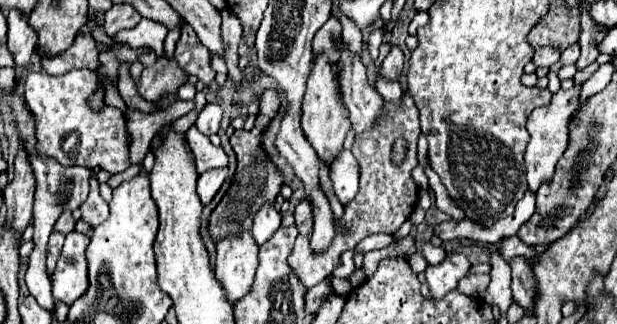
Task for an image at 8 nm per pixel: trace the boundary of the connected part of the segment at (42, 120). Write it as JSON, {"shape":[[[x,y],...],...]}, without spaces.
{"shape":[[[72,69],[58,77],[44,71],[28,73],[24,99],[36,121],[36,151],[42,159],[56,159],[64,167],[80,165],[88,169],[104,169],[112,175],[130,167],[124,113],[114,107],[92,111],[88,107],[88,99],[96,91],[98,77],[90,69]]]}

